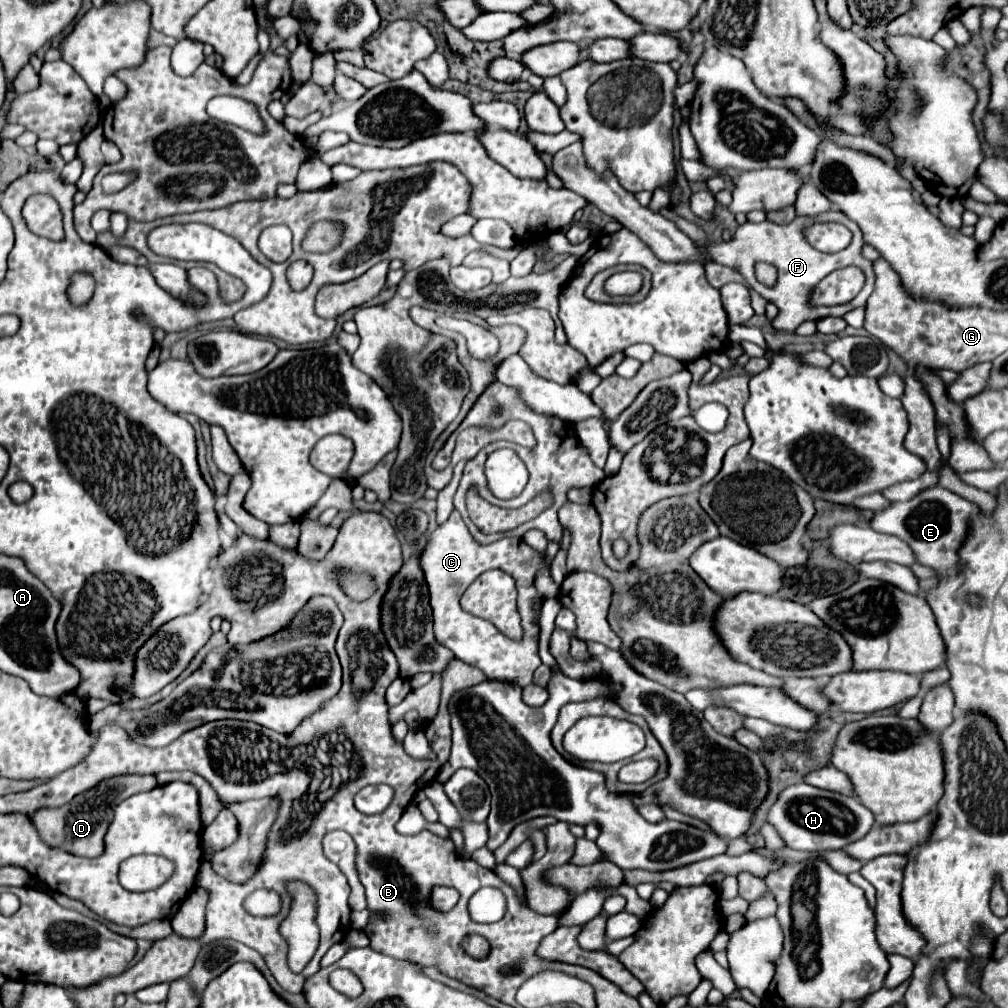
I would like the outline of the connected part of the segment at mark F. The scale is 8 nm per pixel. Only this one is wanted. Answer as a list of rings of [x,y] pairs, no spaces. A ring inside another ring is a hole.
[[[663,208],[661,214],[663,214],[665,218],[669,218],[669,220],[673,220],[673,222],[675,222],[689,238],[693,238],[695,242],[707,244],[707,250],[709,250],[709,254],[711,254],[711,258],[713,258],[715,262],[719,262],[719,264],[723,264],[723,266],[739,266],[739,272],[745,276],[747,284],[749,284],[753,290],[757,290],[765,300],[773,302],[773,304],[779,308],[779,314],[771,320],[771,326],[773,326],[777,332],[795,332],[797,326],[801,326],[801,324],[807,322],[807,320],[817,322],[817,320],[821,320],[821,318],[825,318],[825,316],[845,316],[847,312],[865,306],[867,298],[869,298],[871,292],[873,292],[875,274],[873,274],[873,264],[861,256],[861,244],[863,244],[861,228],[859,228],[853,220],[849,220],[843,212],[831,210],[831,212],[825,212],[825,214],[821,214],[821,216],[815,216],[815,220],[811,220],[811,218],[807,218],[807,216],[797,216],[791,224],[773,224],[773,222],[769,222],[769,220],[765,220],[765,222],[761,222],[761,224],[745,222],[745,224],[741,224],[741,226],[737,228],[733,240],[729,240],[729,242],[719,242],[719,244],[709,244],[707,238],[705,238],[705,232],[703,232],[699,226],[687,222],[687,220],[683,220],[683,218],[679,218],[677,214],[673,214],[671,208]],[[817,222],[841,222],[841,224],[845,224],[845,226],[853,232],[851,244],[849,244],[845,250],[835,252],[835,254],[817,252],[817,250],[811,248],[809,242],[805,240],[805,228],[809,228],[809,226],[813,226],[813,224],[817,224]],[[755,258],[777,268],[777,282],[775,282],[775,286],[765,286],[765,284],[761,284],[761,282],[755,278],[755,268],[753,268],[753,266],[755,266]],[[845,266],[857,266],[857,268],[861,268],[861,270],[865,272],[865,278],[867,278],[867,280],[865,280],[865,286],[863,286],[863,290],[859,292],[859,296],[855,296],[849,304],[841,304],[841,306],[811,308],[811,306],[807,304],[807,294],[809,294],[811,286],[817,284],[819,280],[823,280],[823,278],[825,278],[827,274],[831,274],[833,270],[845,268]]]

